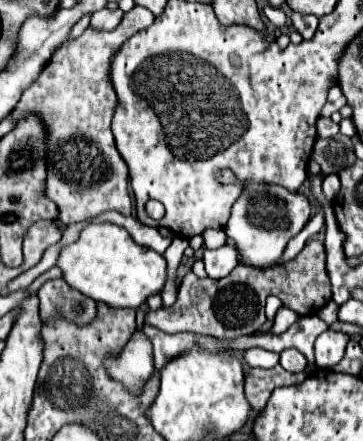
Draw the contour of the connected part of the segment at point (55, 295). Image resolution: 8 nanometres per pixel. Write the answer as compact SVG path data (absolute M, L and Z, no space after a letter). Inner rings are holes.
M62 278L52 279L44 283L38 291L38 297L40 316L44 322L48 318L52 318L52 314L58 310L62 310L66 314L66 318L76 322L76 324L86 324L96 314L94 300L88 300L84 294L76 292L74 288L68 288L68 284ZM72 306L78 306L82 310L72 312Z

